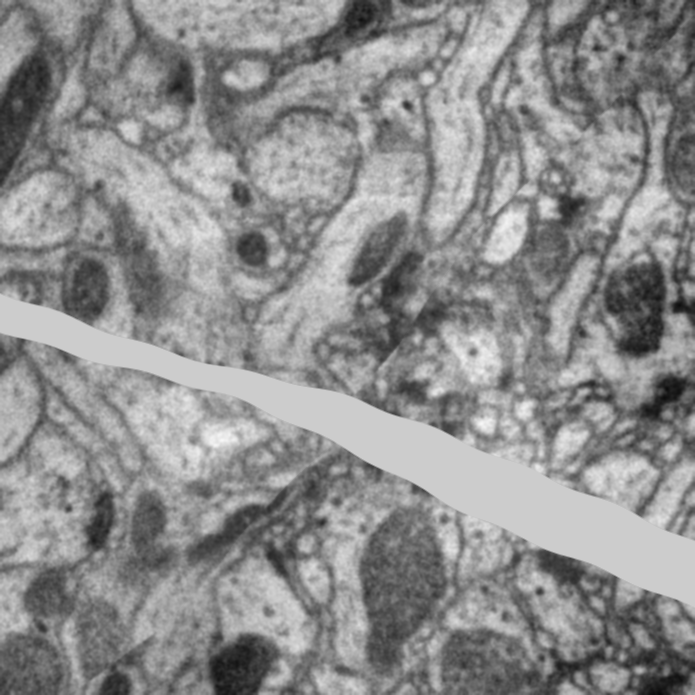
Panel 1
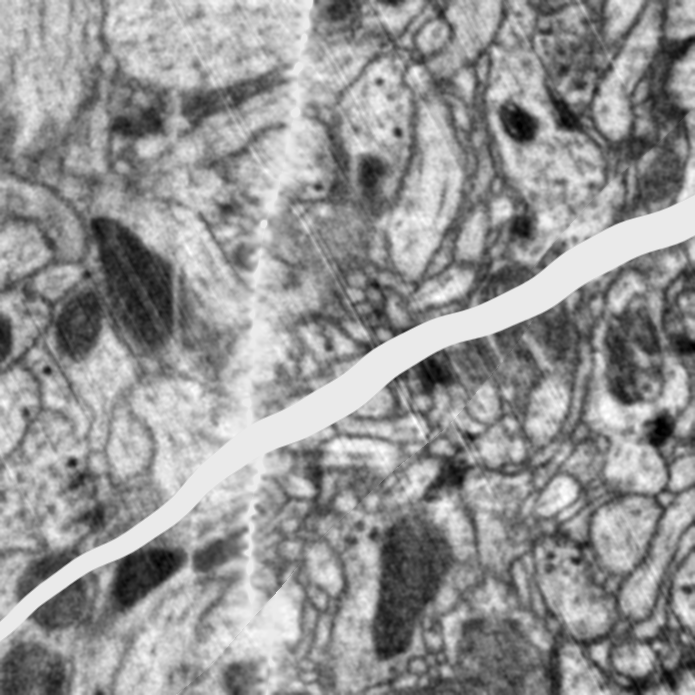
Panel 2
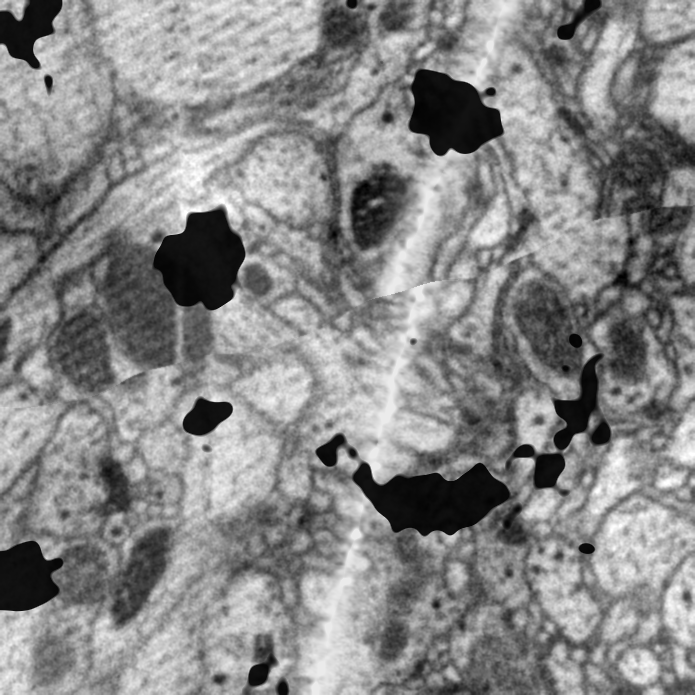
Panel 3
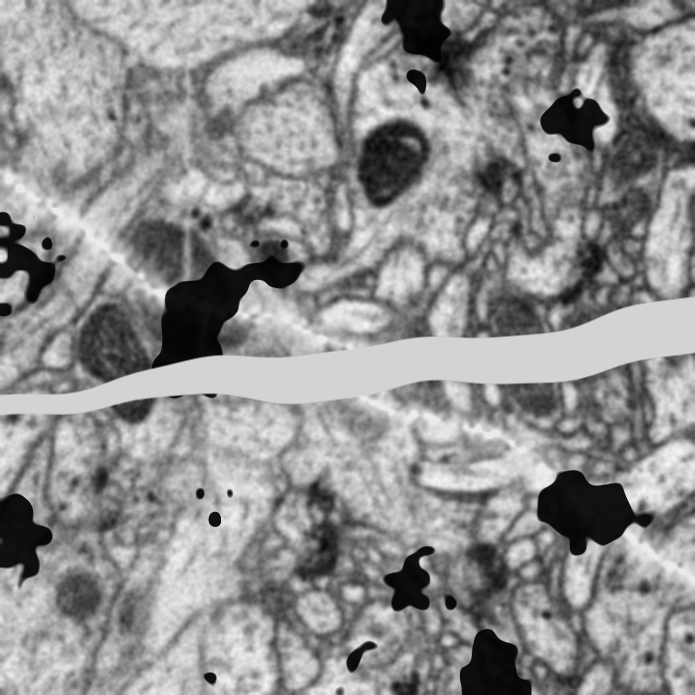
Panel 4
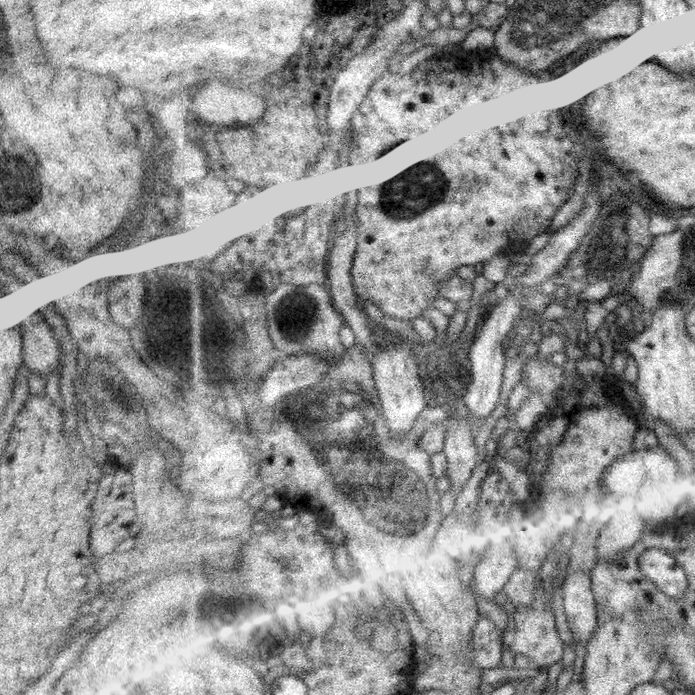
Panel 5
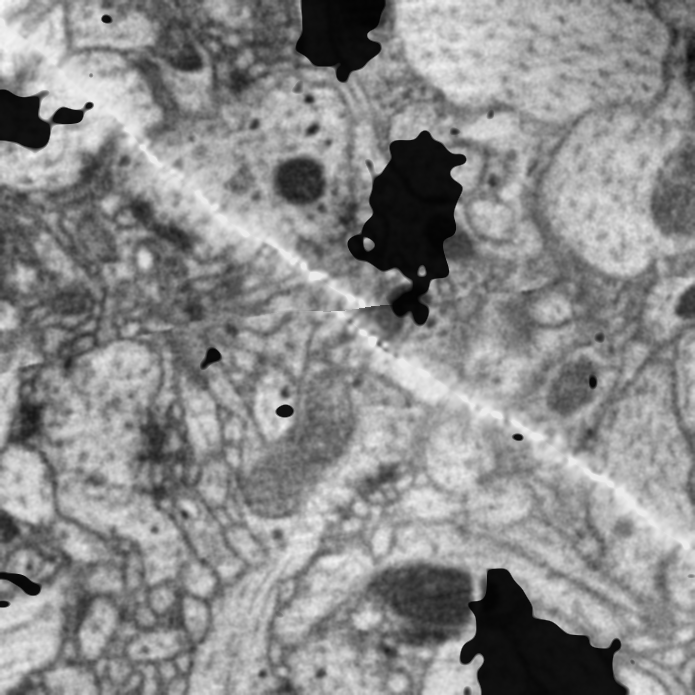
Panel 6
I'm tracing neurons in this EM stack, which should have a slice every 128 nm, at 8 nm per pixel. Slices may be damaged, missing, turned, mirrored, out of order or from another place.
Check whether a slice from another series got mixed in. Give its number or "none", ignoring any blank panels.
none

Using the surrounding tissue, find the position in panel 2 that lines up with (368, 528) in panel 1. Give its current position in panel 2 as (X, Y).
(384, 507)

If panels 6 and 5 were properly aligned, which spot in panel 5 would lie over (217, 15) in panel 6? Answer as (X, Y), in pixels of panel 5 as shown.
(485, 0)

